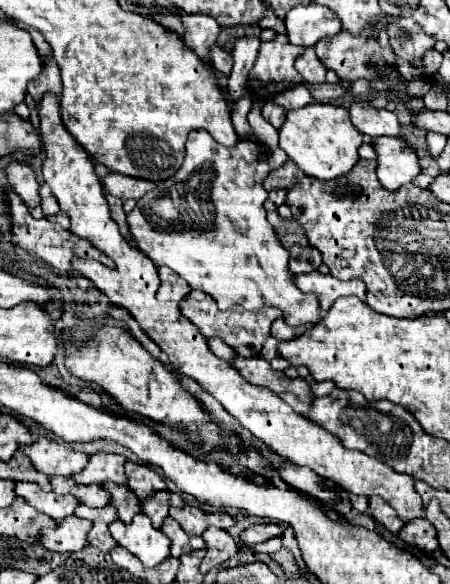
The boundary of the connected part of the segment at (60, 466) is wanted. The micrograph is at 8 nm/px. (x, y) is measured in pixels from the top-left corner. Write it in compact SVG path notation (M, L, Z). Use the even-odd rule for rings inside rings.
M40 437L30 447L22 447L22 451L32 459L32 465L52 477L52 475L64 475L72 477L84 469L88 463L88 455L70 449L64 443L52 441L48 437Z

